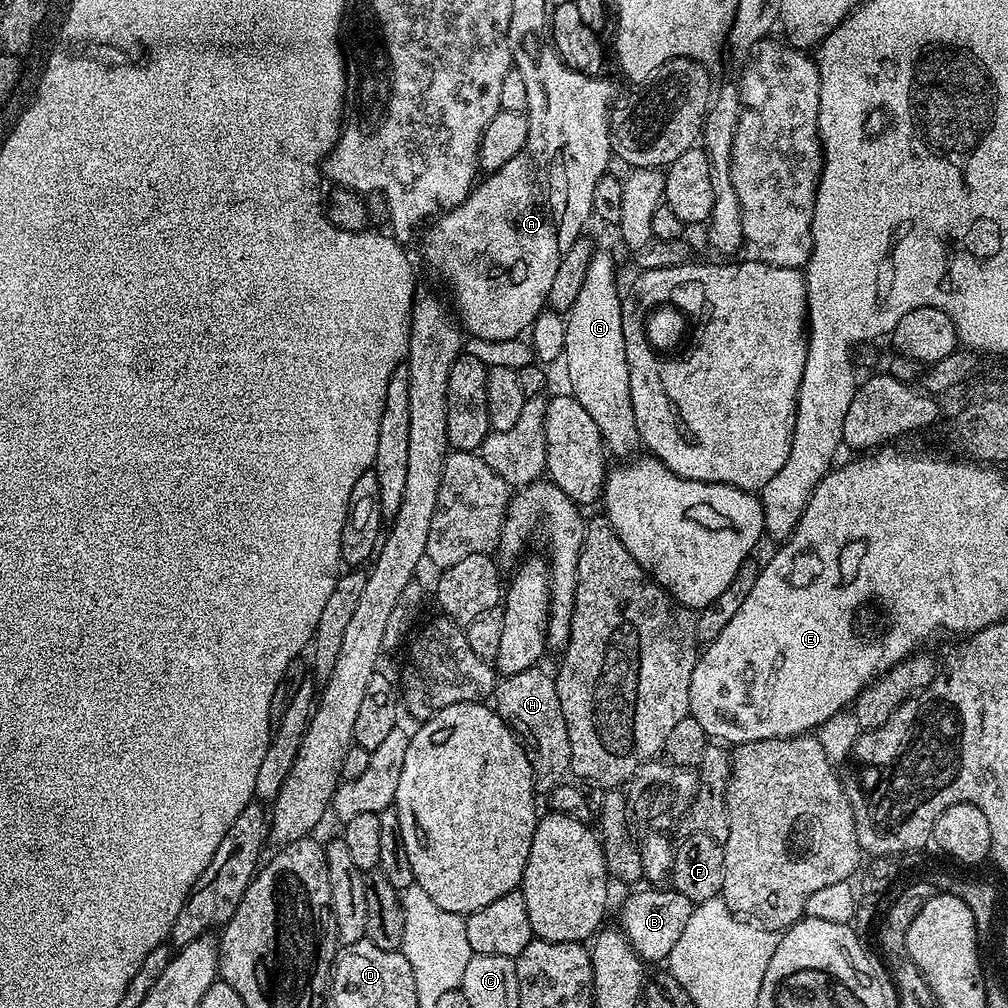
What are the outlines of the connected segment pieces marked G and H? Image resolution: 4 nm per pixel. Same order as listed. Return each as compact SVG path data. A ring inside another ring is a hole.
M598 250L590 258L586 269L586 280L574 306L566 313L564 321L564 354L562 365L568 371L570 394L579 402L586 414L598 422L607 451L617 456L617 461L624 462L635 457L641 451L638 422L634 422L634 402L630 402L630 366L626 366L626 337L622 335L622 288L616 285L616 260L610 253Z
M537 666L530 670L522 670L522 674L503 677L496 686L494 707L523 746L532 767L532 778L537 793L549 794L565 783L572 759L570 734L566 734L566 718L562 718L562 702L558 702L556 682L542 669L543 667Z

